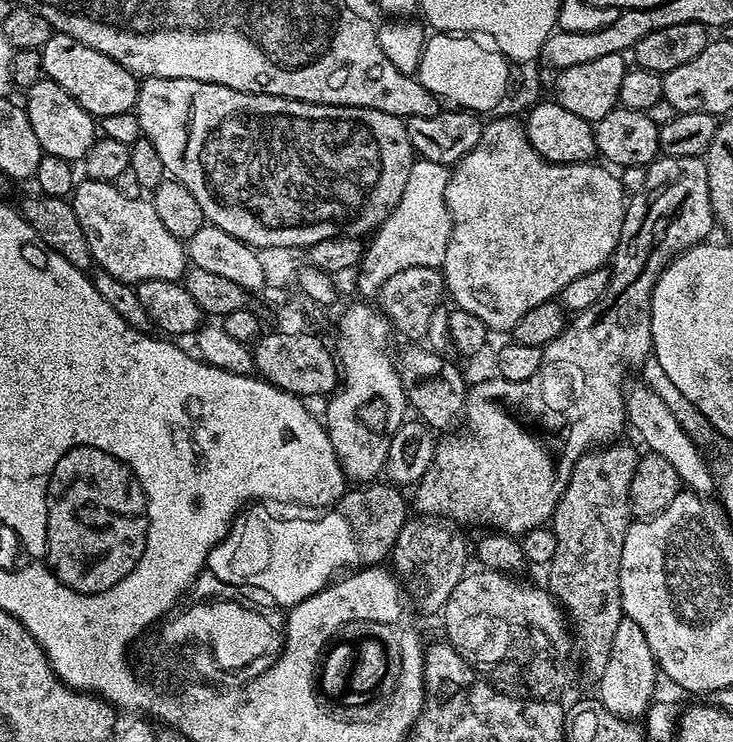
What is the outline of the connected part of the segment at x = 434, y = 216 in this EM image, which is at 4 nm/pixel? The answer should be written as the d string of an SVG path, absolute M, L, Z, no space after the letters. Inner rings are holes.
M413 159L410 178L406 178L406 190L402 190L398 206L367 241L364 257L360 259L355 275L357 274L356 288L364 295L361 297L375 297L386 278L391 278L393 274L399 274L402 270L410 270L410 266L440 268L443 265L446 246L450 246L452 233L452 219L446 206L449 175L449 165Z

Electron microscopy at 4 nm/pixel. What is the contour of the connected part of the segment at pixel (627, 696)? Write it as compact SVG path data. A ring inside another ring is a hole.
M627 618L618 622L618 631L614 634L614 646L610 646L606 670L602 670L598 677L600 703L614 715L624 720L635 721L645 715L656 696L656 676L658 677L656 659L650 650L650 642L646 642L646 634L642 634L642 626Z

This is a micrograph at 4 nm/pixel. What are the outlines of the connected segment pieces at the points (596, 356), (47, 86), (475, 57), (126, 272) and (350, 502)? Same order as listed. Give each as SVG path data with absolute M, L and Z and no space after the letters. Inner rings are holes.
M661 155L659 158L647 165L645 185L635 195L627 201L624 210L624 221L620 231L620 241L613 252L610 261L610 275L606 294L594 302L585 312L579 313L576 320L565 327L564 333L557 340L552 340L545 344L542 349L542 362L540 369L530 378L522 382L510 382L499 378L484 380L481 384L473 383L468 390L468 400L464 404L464 415L462 417L462 432L452 430L441 435L436 442L436 453L426 470L426 474L420 483L415 485L416 508L424 516L445 516L448 520L457 520L460 524L489 524L489 529L503 532L506 536L523 537L525 532L535 528L543 528L549 523L570 482L570 474L574 474L574 466L583 458L584 453L593 446L604 446L615 441L616 436L623 428L626 428L626 417L624 415L624 397L626 395L626 383L624 384L624 371L627 368L634 369L640 366L644 359L652 350L652 331L650 330L650 306L652 305L652 291L662 274L664 267L669 264L675 256L680 255L688 248L693 248L696 244L703 244L709 239L708 236L714 232L714 217L710 206L710 186L706 178L706 166L699 156L687 156L678 158L677 156Z
M47 78L40 80L34 87L27 89L28 104L26 111L30 126L38 137L40 147L50 156L57 156L69 162L83 161L92 144L98 139L97 121L58 82Z
M433 33L425 41L416 77L437 99L448 100L465 111L491 113L506 94L512 68L498 50L488 50L474 40L477 39L466 34Z
M84 178L77 183L70 197L74 214L78 214L78 222L82 225L82 234L86 234L86 242L90 242L93 261L115 280L122 280L133 286L144 280L183 281L190 267L185 245L166 230L151 202L147 199L139 200L136 196L127 196L122 189L115 187L118 186L112 182Z
M372 482L347 491L344 496L326 510L329 516L340 516L348 524L348 536L356 544L356 566L380 566L392 555L396 540L405 531L406 504L395 485Z

